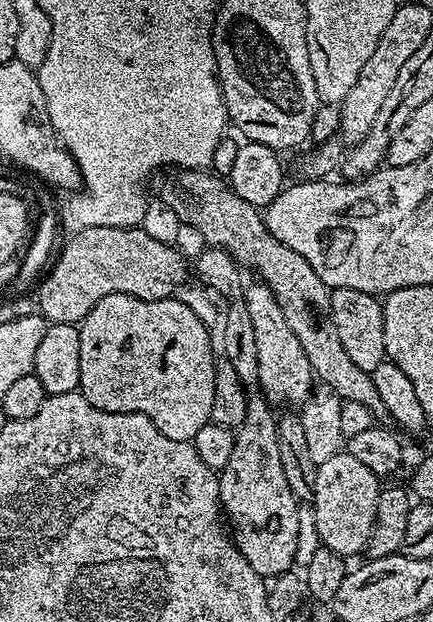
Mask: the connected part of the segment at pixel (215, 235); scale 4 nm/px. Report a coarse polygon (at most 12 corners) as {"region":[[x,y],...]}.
{"region":[[179,170],[158,195],[272,289],[315,376],[385,420],[331,288],[225,178]]}

